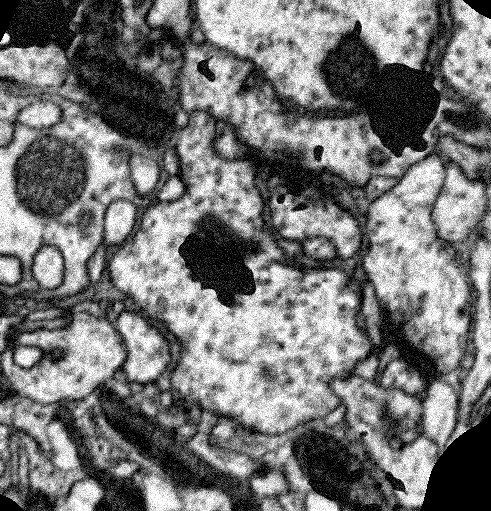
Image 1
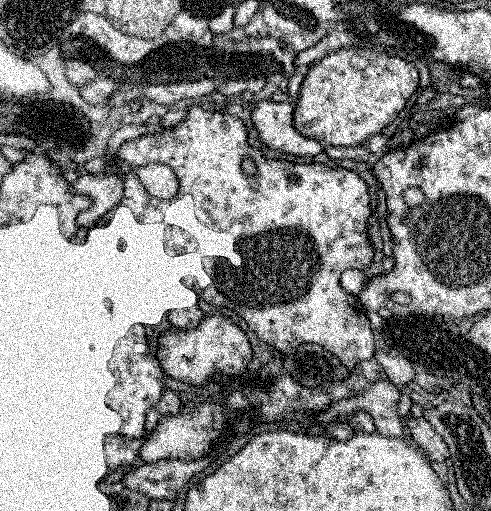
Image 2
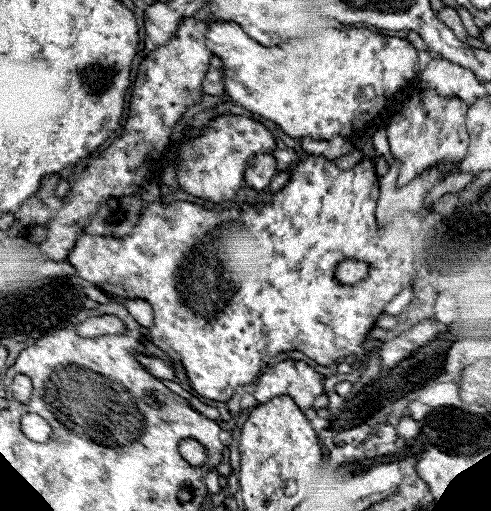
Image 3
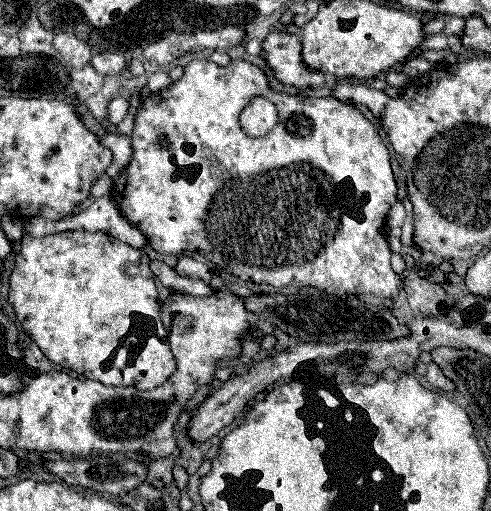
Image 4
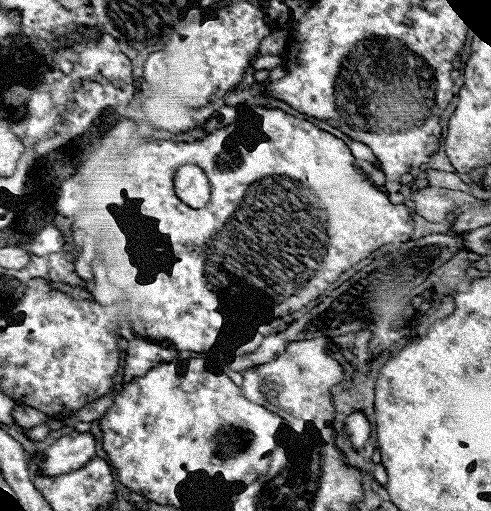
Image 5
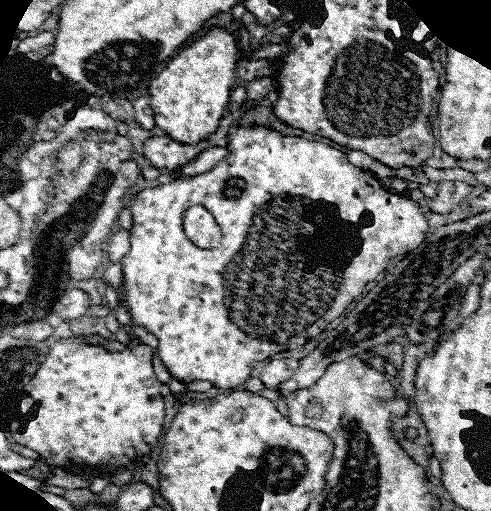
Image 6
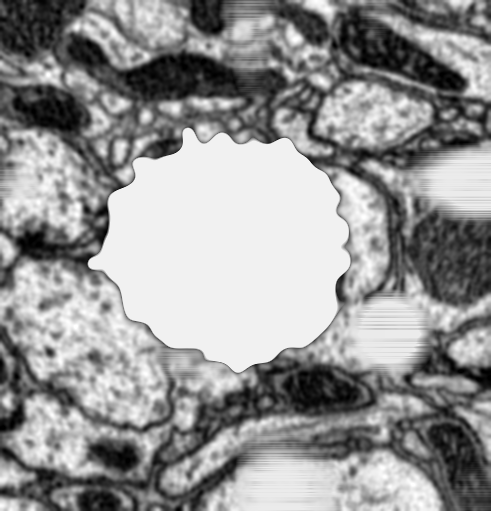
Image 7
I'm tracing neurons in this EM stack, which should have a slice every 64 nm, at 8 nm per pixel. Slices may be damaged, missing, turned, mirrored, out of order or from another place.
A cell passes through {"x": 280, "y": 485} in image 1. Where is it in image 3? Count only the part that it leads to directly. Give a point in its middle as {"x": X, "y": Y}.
{"x": 446, "y": 312}

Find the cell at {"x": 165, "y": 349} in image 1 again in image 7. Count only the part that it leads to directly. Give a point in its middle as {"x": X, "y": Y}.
{"x": 292, "y": 126}

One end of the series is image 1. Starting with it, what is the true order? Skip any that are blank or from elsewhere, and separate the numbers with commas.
1, 3, 2, 7, 4, 5, 6

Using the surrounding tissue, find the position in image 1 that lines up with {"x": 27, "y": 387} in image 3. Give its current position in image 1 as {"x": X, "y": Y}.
{"x": 40, "y": 118}

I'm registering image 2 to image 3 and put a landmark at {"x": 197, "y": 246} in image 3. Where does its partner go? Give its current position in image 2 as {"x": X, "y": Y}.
{"x": 268, "y": 297}

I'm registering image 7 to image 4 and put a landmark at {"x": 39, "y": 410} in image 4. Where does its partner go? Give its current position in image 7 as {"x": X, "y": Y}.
{"x": 24, "y": 428}

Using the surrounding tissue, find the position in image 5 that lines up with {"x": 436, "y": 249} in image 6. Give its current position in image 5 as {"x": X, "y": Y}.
{"x": 419, "y": 252}

